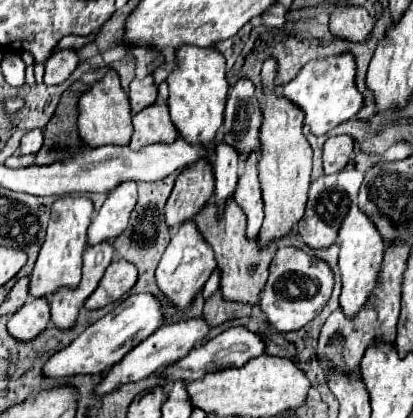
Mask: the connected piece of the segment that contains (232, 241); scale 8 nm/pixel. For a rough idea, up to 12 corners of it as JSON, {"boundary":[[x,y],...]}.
{"boundary":[[234,200],[194,222],[214,248],[226,300],[258,304],[278,250],[246,236]]}

